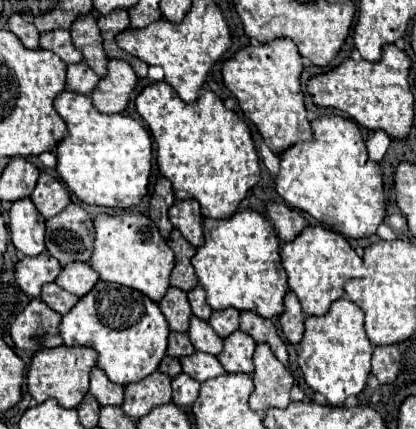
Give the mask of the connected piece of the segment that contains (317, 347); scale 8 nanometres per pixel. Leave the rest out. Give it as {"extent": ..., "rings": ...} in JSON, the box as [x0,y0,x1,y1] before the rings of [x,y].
{"extent":[298,298,372,406],"rings":[[[340,298],[330,306],[328,314],[306,318],[298,364],[312,390],[324,394],[332,406],[342,406],[348,396],[358,396],[364,390],[370,376],[372,350],[364,332],[364,312],[354,302]]]}

